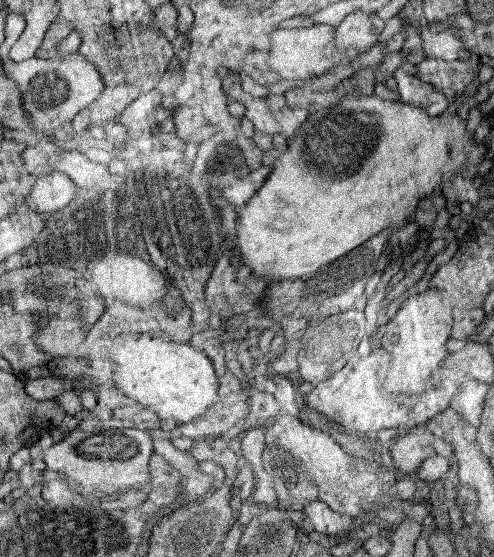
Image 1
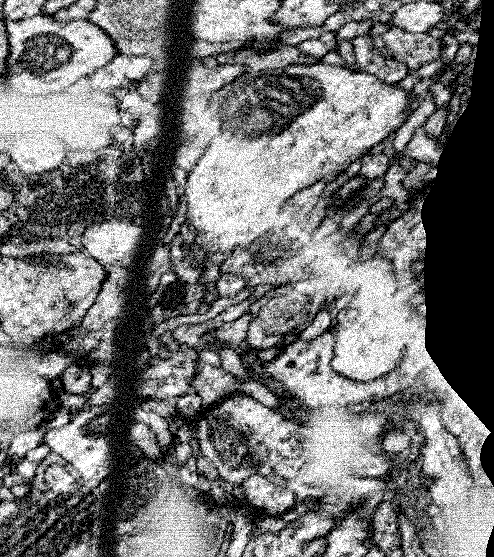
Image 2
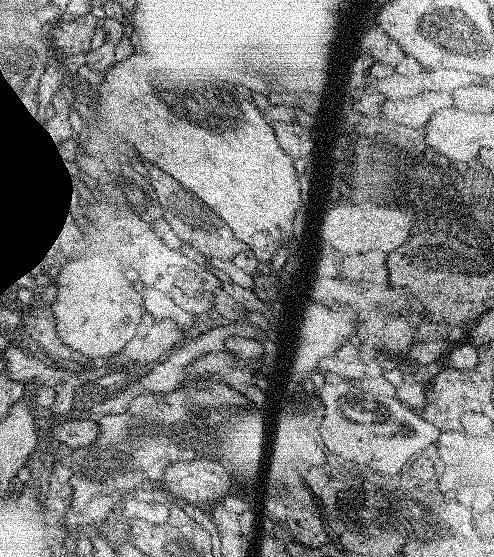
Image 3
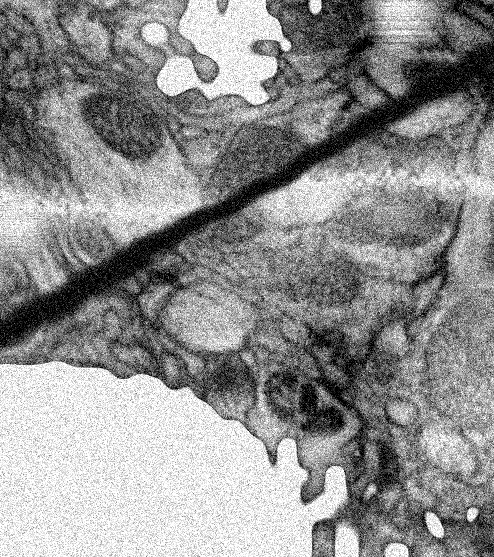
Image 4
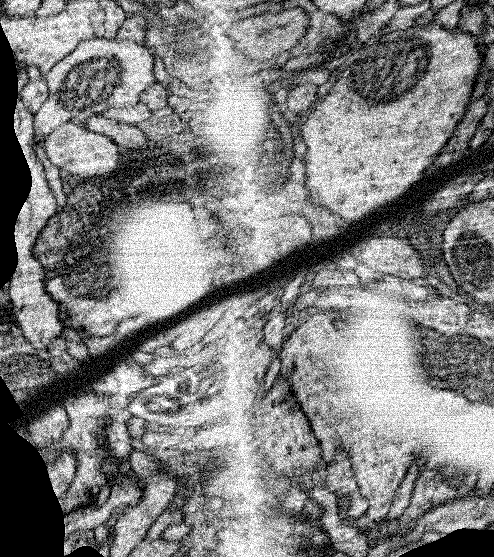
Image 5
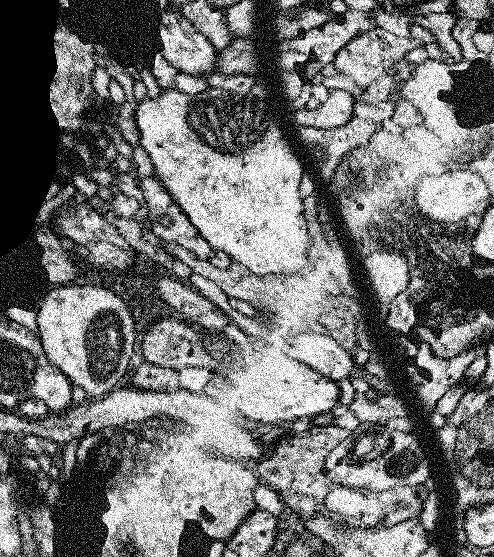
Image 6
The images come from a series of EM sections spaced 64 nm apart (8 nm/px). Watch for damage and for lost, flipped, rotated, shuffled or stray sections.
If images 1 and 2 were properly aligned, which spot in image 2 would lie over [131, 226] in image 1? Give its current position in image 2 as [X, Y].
[136, 195]

